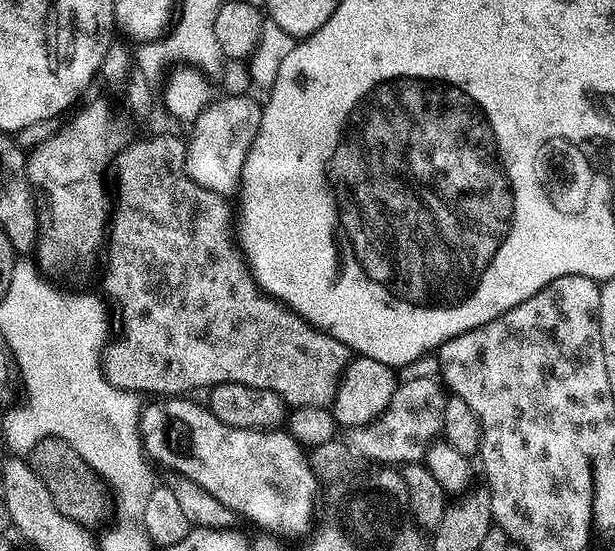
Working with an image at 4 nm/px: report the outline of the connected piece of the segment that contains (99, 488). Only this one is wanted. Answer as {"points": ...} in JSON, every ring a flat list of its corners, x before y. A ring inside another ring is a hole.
{"points":[[60,438,38,441,30,455,30,465,50,490,58,512,70,520,82,526,97,528,96,526,100,525,103,527,113,517,114,499,107,482,98,472,94,472,94,468,90,468,90,464,86,464,86,460,81,458,70,444,64,443]]}

